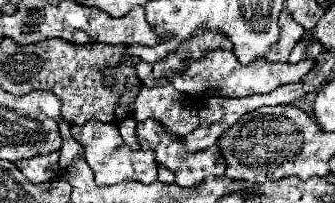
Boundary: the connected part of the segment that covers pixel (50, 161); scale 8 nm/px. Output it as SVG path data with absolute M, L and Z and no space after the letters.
M58 152L46 156L32 156L26 160L18 160L16 166L30 182L46 182L58 174Z

